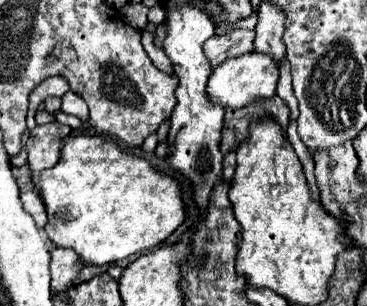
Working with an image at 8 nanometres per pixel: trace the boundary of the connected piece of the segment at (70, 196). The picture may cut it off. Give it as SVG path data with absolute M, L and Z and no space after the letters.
M101 134L69 136L63 144L59 162L41 174L33 174L33 182L47 206L49 222L45 232L49 240L61 248L75 250L85 264L109 264L137 252L153 250L185 222L185 204L179 182L157 170L145 158L121 150L117 142Z

